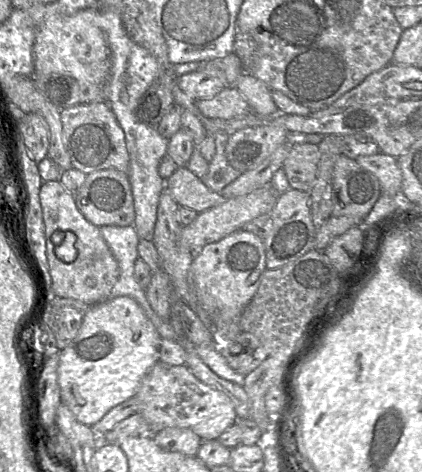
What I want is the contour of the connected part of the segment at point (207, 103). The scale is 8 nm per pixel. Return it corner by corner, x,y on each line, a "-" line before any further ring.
235,86
225,87
210,99
196,100
196,106
203,116
215,119
232,119
252,112

